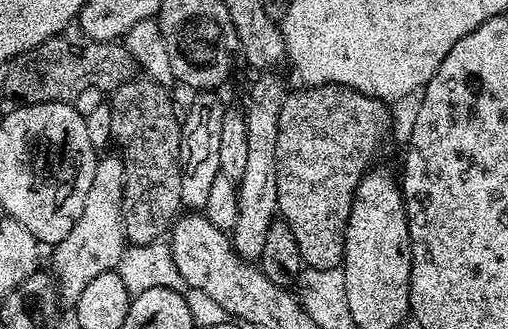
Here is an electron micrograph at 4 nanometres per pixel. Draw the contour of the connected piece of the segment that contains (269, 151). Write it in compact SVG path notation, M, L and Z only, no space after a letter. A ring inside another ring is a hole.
M276 75L257 76L260 77L253 82L248 92L248 108L243 109L246 122L246 170L238 182L238 216L236 225L230 231L232 247L249 262L259 261L266 241L266 230L270 230L270 222L278 216L278 118L282 114L286 95L286 87L274 77Z

